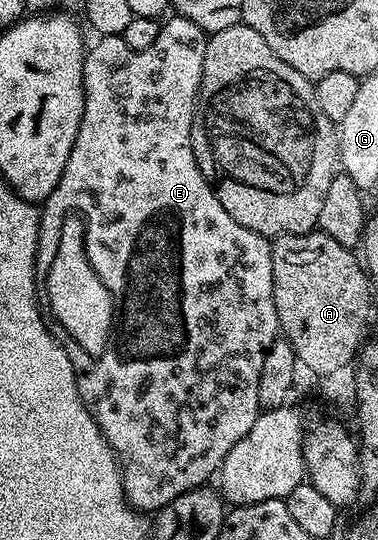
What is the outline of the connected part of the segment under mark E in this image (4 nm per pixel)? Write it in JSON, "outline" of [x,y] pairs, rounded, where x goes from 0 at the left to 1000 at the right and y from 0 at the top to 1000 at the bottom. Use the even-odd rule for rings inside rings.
{"outline":[[[452,30],[442,43],[429,43],[415,74],[394,81],[394,89],[354,93],[341,89],[341,81],[331,81],[323,67],[272,67],[243,93],[238,87],[228,94],[220,111],[225,200],[204,259],[183,281],[183,296],[172,304],[172,319],[151,354],[151,367],[188,374],[185,387],[217,404],[228,419],[222,459],[233,480],[302,559],[299,617],[275,644],[272,678],[262,678],[262,693],[283,693],[283,700],[272,700],[283,715],[262,722],[262,715],[251,715],[251,700],[241,700],[241,707],[230,707],[230,722],[214,724],[209,731],[230,746],[272,813],[304,839],[304,854],[315,857],[325,881],[325,917],[336,920],[336,935],[370,948],[415,948],[437,933],[468,926],[468,919],[540,898],[550,891],[548,883],[556,878],[561,883],[577,872],[606,830],[616,830],[616,822],[627,822],[627,815],[638,815],[638,807],[648,807],[648,800],[669,793],[690,765],[690,681],[701,674],[712,644],[743,619],[722,556],[717,448],[698,435],[627,415],[627,407],[616,407],[616,400],[606,400],[606,393],[585,385],[585,370],[569,361],[561,339],[548,339],[548,330],[516,294],[516,270],[505,265],[503,248],[505,239],[513,243],[521,233],[521,191],[526,159],[537,152],[548,74],[550,65],[521,44],[511,44],[511,37]]]}

